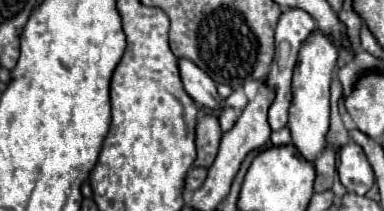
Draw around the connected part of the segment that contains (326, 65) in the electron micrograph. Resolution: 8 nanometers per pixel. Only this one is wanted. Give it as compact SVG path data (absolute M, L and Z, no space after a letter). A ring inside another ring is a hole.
M314 29L300 47L300 57L296 61L294 77L292 77L292 105L290 105L290 119L288 129L292 131L292 143L298 147L298 151L308 159L314 161L318 153L326 147L326 131L330 121L330 83L334 79L334 69L338 63L338 49L320 33L320 29Z

